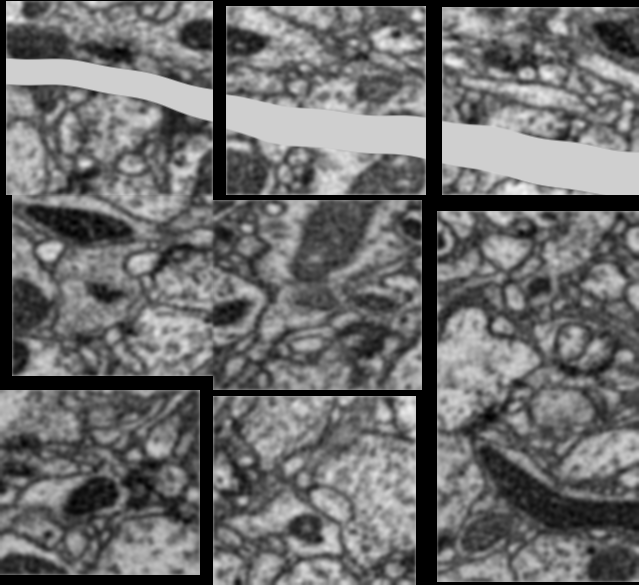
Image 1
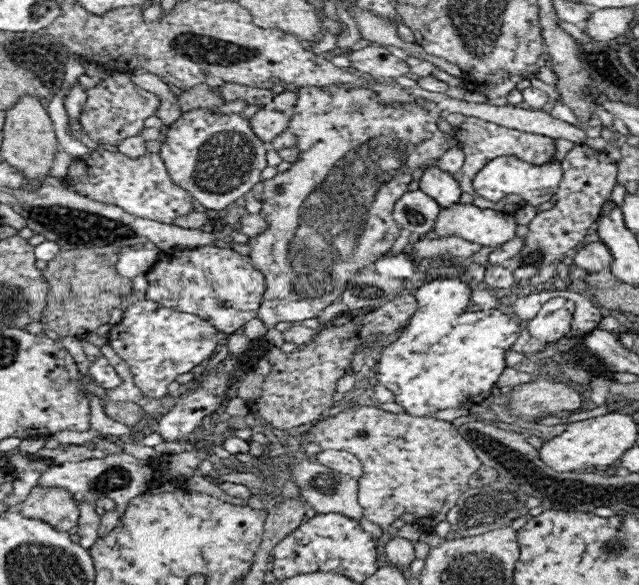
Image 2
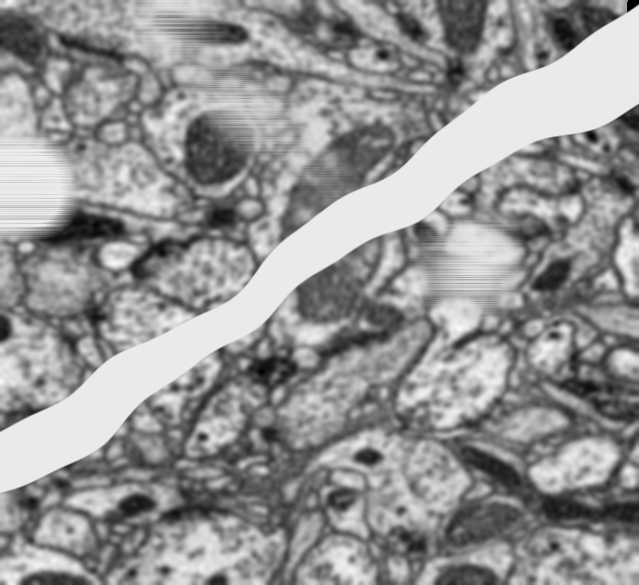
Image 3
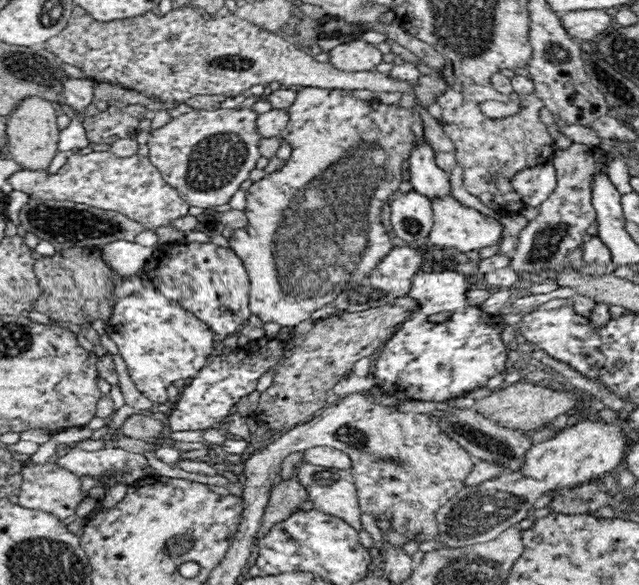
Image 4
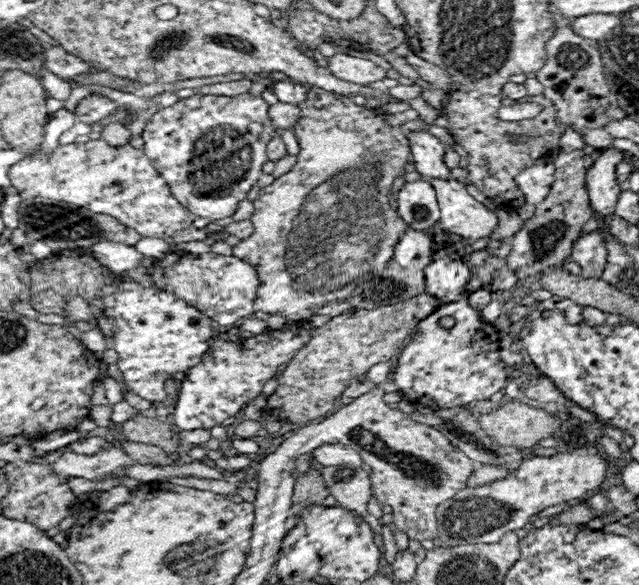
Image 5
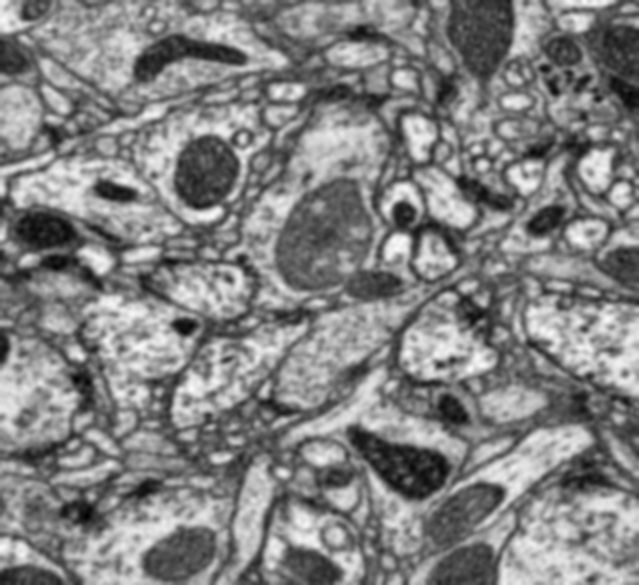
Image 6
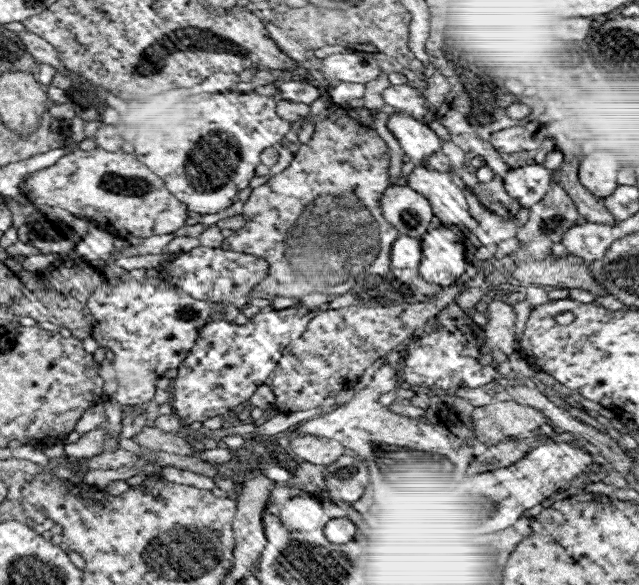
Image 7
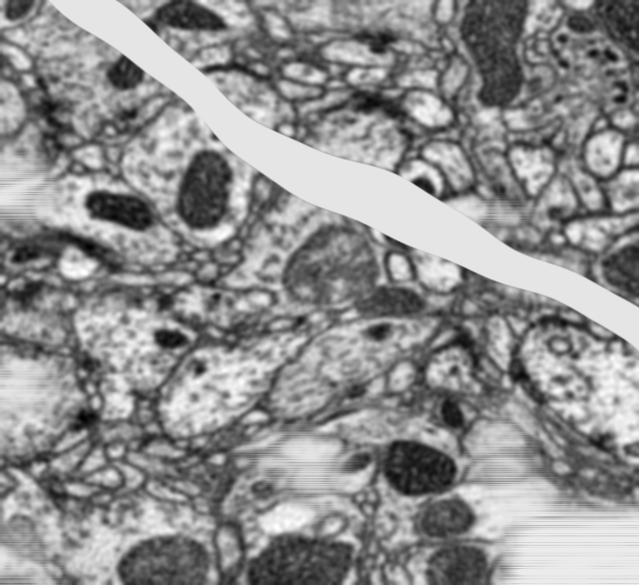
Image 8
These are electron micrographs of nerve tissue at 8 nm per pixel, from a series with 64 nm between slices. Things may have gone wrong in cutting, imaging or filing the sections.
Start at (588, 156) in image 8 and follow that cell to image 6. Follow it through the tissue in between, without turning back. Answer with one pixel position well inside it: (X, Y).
(595, 167)

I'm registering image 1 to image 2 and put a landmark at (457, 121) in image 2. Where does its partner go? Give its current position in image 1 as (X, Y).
(472, 99)

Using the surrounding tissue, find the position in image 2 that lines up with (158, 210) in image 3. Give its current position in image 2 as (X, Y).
(163, 216)

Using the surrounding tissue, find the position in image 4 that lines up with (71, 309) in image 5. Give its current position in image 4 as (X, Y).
(75, 311)

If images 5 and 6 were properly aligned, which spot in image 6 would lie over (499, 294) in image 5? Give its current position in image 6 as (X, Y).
(492, 280)

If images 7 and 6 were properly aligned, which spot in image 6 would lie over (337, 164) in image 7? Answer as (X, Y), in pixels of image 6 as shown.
(328, 164)

